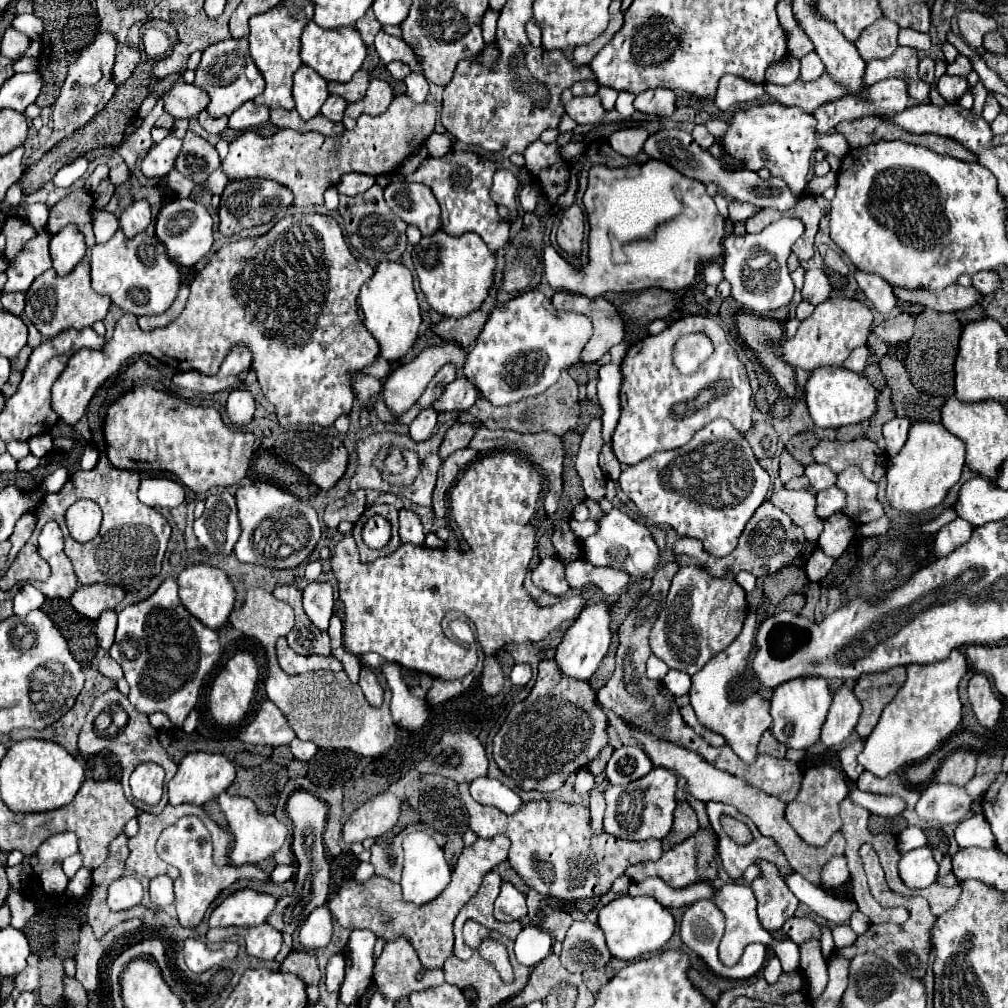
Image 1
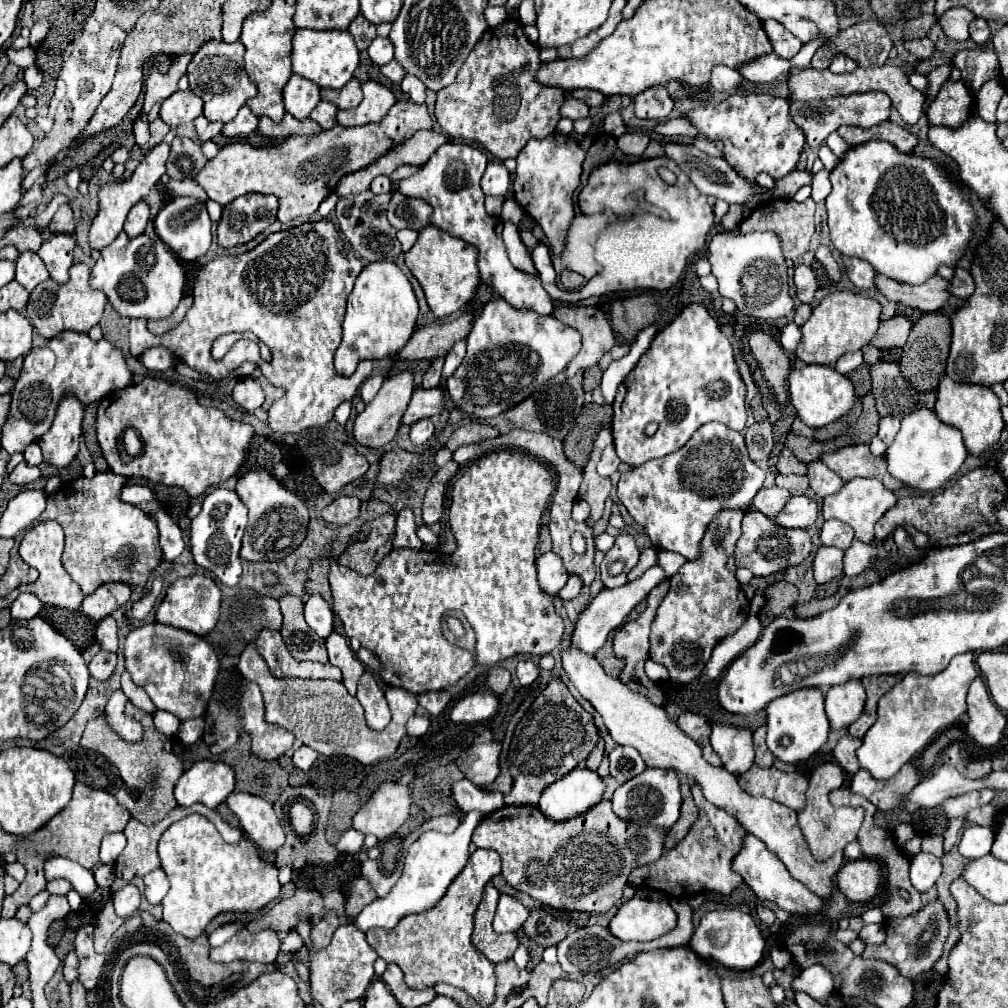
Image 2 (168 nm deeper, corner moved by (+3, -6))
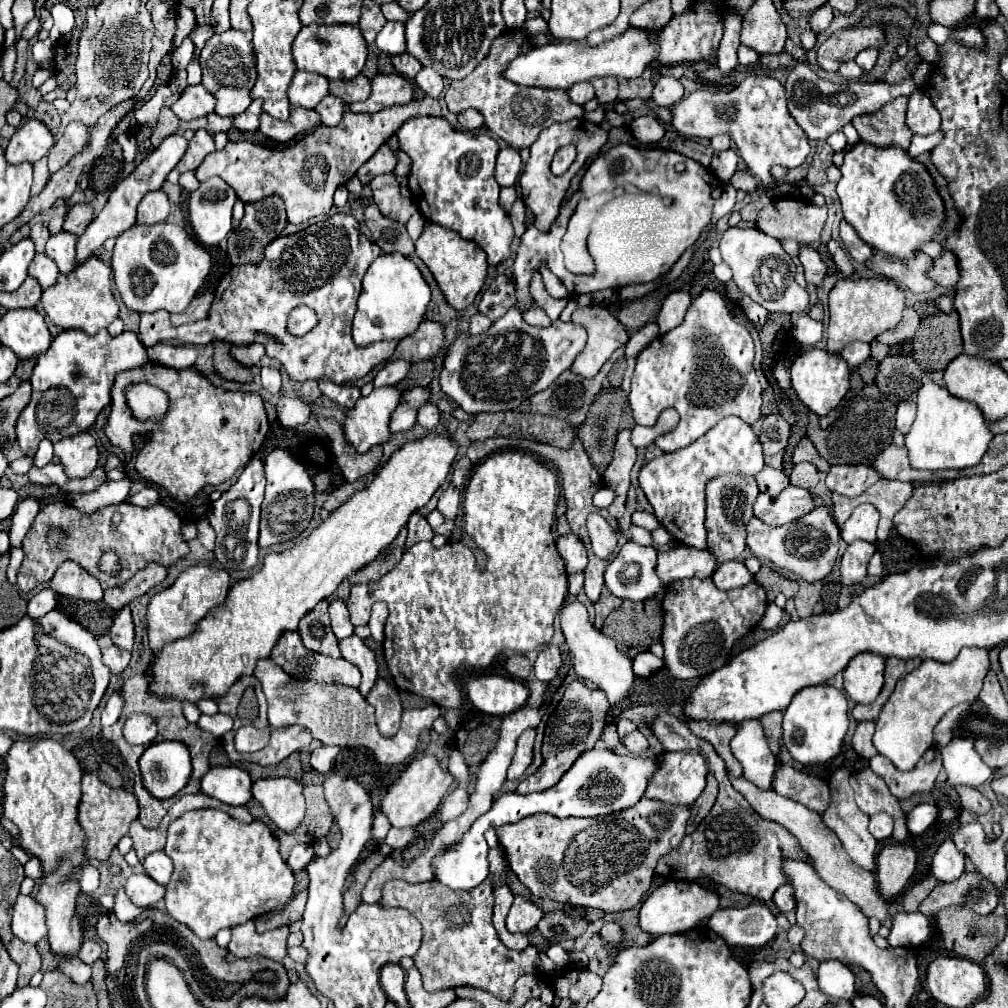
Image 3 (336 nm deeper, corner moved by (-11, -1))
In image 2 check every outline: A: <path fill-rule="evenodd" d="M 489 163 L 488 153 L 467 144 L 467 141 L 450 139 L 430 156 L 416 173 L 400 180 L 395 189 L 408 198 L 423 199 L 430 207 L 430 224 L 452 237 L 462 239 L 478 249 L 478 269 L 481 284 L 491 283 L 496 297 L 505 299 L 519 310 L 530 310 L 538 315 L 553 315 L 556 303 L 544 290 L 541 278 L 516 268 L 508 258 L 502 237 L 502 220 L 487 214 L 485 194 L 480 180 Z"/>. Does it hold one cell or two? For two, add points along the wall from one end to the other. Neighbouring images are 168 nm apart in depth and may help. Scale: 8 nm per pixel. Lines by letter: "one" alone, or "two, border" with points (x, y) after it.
A: one

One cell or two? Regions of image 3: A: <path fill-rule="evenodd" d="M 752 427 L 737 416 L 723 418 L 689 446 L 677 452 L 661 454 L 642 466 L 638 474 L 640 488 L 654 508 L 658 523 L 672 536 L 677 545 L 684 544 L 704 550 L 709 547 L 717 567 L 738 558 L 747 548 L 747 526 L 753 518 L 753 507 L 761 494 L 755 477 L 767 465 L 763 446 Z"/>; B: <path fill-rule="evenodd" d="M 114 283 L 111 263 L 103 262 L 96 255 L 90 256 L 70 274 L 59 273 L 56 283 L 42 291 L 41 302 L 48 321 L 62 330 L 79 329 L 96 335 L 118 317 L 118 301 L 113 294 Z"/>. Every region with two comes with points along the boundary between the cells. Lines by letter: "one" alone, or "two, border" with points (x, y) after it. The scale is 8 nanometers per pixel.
A: two, border (754, 477), (737, 473), (719, 474), (704, 486), (706, 500), (704, 526), (707, 546)
B: one

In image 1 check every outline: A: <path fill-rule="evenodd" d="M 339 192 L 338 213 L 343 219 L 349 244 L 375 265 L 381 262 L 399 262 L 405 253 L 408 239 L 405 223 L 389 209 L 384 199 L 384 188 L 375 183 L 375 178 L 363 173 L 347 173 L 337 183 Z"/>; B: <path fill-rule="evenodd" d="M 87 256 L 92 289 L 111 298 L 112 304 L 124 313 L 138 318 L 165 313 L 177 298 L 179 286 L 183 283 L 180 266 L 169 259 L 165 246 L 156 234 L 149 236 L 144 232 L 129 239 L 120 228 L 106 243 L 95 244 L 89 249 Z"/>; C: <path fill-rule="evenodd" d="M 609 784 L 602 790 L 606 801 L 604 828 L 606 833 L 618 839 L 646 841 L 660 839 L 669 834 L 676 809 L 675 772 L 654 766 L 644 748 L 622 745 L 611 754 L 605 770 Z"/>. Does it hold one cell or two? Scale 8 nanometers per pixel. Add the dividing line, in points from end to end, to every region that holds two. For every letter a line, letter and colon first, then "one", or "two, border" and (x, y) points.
A: two, border (374, 182), (359, 194), (339, 194)
B: one
C: two, border (654, 766), (640, 778), (625, 785), (609, 783)

